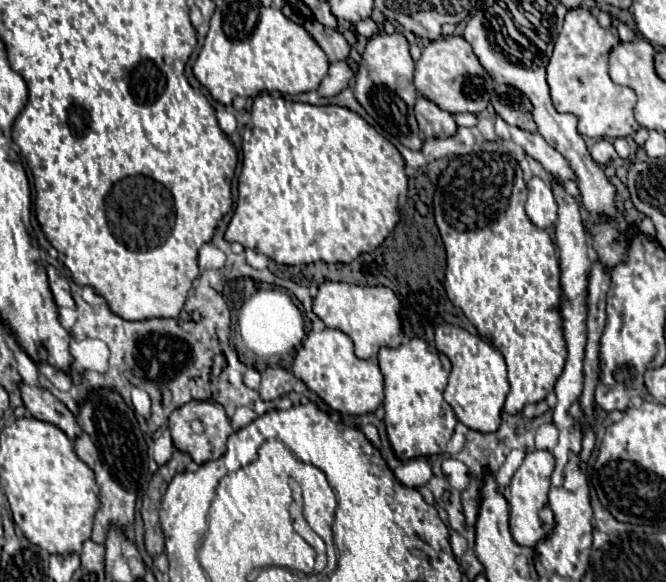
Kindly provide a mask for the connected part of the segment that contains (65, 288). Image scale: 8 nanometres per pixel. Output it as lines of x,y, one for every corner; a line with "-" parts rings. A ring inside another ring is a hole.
48,266
48,280
50,280
50,288
54,294
54,300
58,306
66,306
66,308
74,308
74,300
70,294
70,286
66,282
66,278
52,266

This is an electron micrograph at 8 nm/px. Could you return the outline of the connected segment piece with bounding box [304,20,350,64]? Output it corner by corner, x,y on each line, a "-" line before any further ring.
312,20
312,22
306,22
304,28
308,30
308,34
316,40
316,44
324,50
324,54
328,56
330,64
334,62
340,62
340,60
346,60
348,54
350,54
350,46
346,42
346,38
332,30
332,28
324,28
320,22

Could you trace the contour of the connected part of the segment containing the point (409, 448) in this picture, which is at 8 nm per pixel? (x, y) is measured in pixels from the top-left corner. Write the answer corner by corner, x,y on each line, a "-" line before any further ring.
412,338
398,348
380,348
378,360
386,390
384,424
398,460
408,462
412,458
428,458
426,454
442,454
458,422
450,404
442,398
450,370
448,358
442,354
438,358
422,338

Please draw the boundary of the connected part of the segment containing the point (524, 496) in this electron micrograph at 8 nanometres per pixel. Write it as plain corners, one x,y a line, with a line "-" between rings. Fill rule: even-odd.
534,450
526,454
522,466
512,476
512,484
508,490
510,504
510,532
516,544
534,548
540,540
544,540
554,528
554,512
548,506
548,490
550,490
550,474
554,470
554,456
548,450

